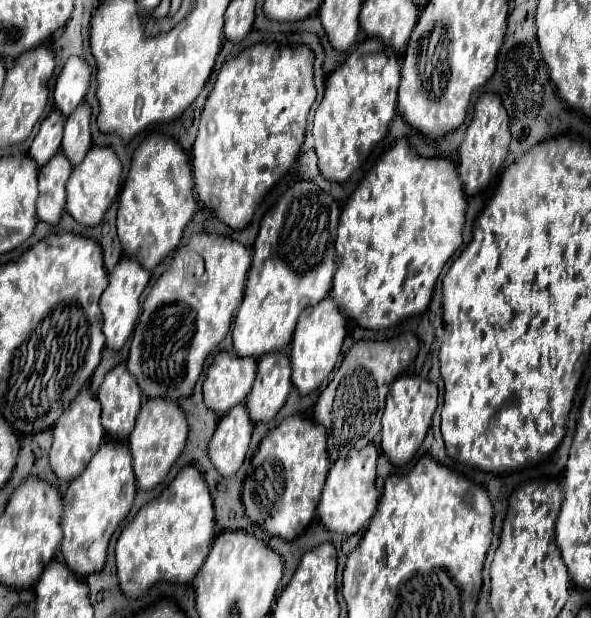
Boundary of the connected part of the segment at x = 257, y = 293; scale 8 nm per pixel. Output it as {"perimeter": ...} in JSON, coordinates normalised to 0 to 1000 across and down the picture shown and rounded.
{"perimeter":[[[503,293],[492,306],[486,306],[486,312],[472,322],[472,328],[445,351],[435,390],[428,396],[428,429],[418,445],[415,481],[408,497],[401,500],[394,526],[394,561],[404,578],[442,581],[442,574],[479,568],[479,561],[489,561],[509,503],[553,481],[553,474],[563,464],[563,445],[567,445],[563,393],[567,393],[574,345],[577,338],[557,312],[543,309],[526,293]]]}

